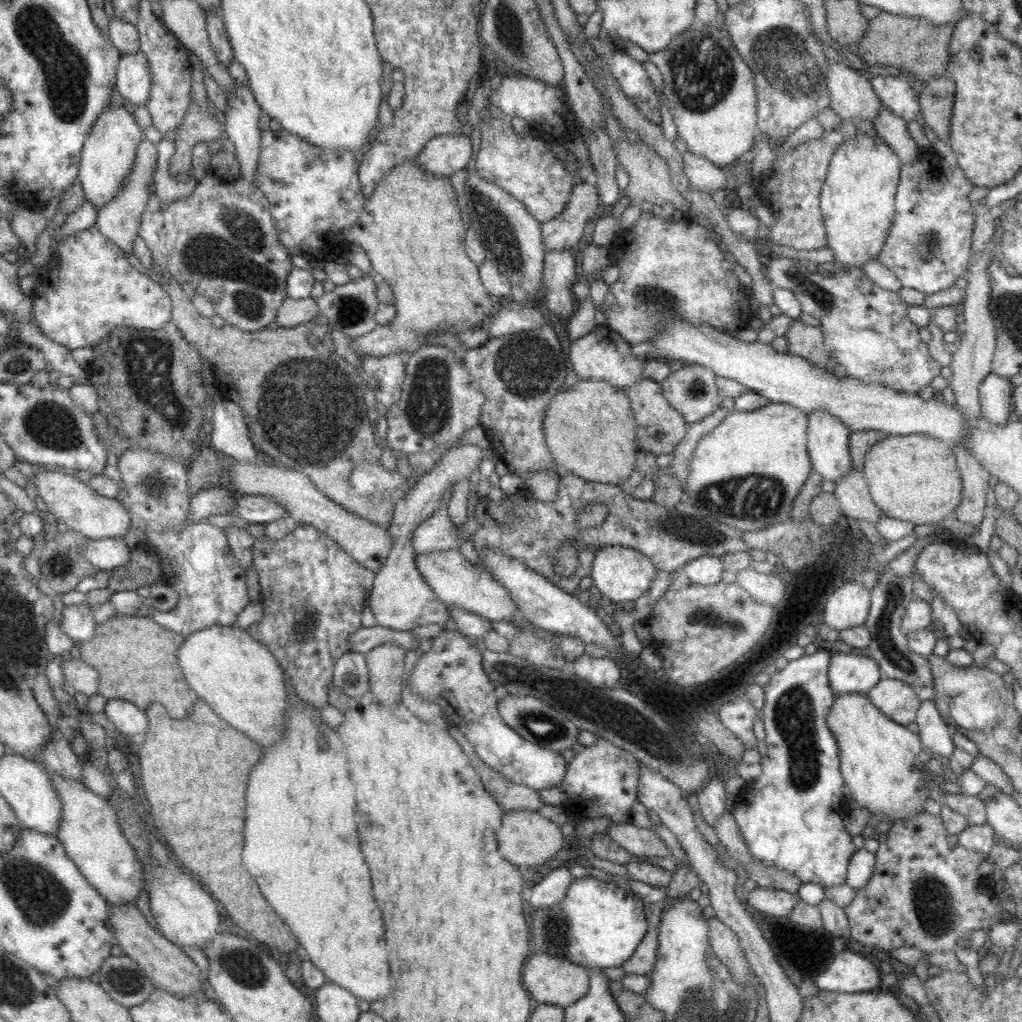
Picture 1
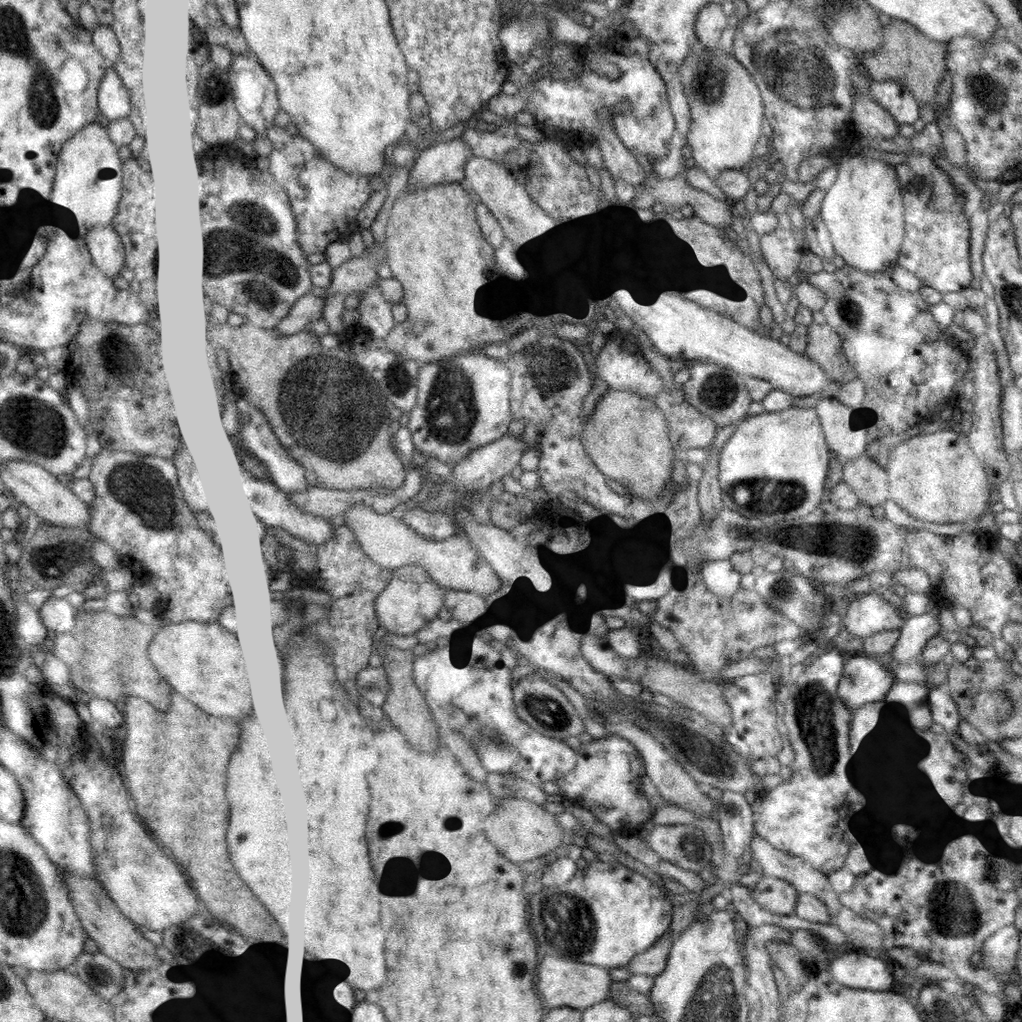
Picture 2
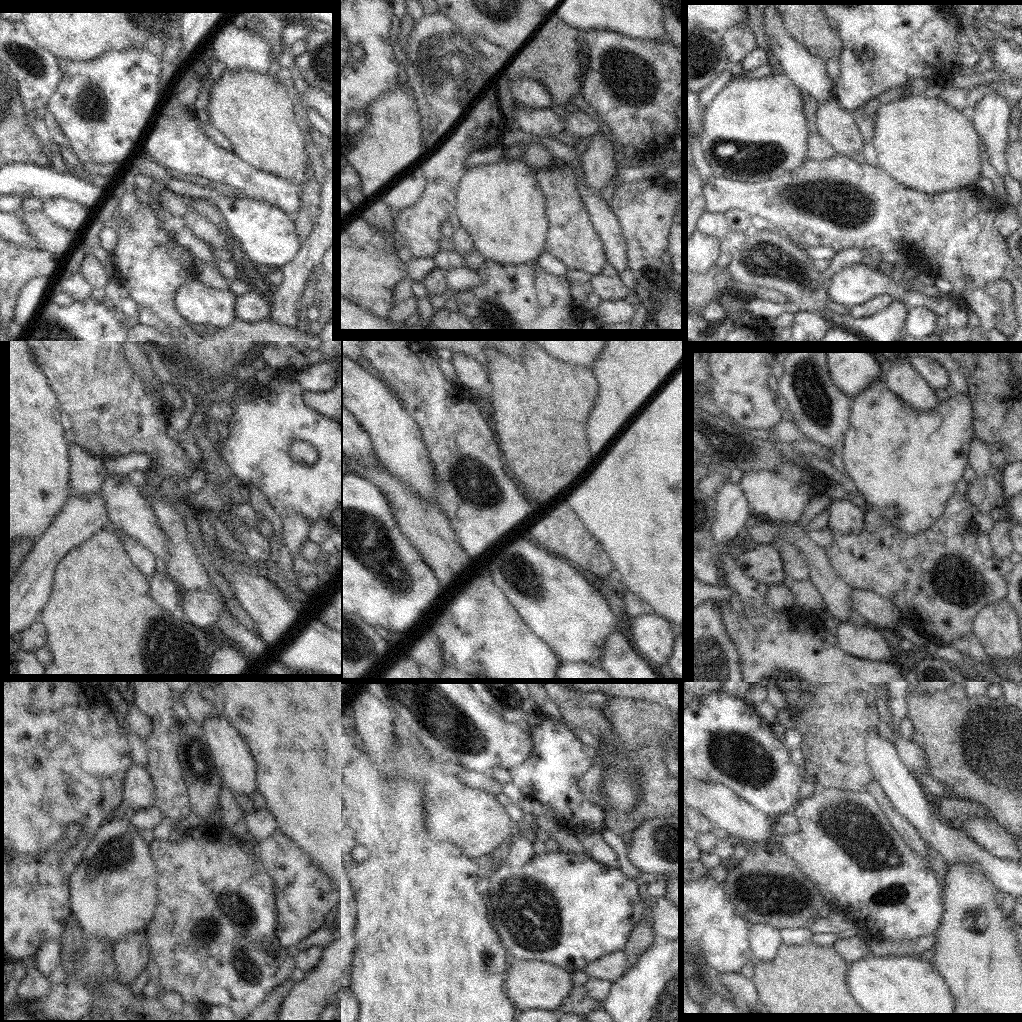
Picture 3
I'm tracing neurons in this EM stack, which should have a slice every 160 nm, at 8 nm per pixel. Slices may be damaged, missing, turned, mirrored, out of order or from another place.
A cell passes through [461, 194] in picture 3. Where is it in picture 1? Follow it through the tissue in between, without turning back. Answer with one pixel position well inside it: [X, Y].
[857, 199]

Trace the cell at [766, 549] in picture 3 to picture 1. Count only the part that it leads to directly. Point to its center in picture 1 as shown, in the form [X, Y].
[772, 902]

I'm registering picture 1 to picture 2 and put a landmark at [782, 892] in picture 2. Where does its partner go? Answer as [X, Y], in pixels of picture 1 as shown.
[765, 894]

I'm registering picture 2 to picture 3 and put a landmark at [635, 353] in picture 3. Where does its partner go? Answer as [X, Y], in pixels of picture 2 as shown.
[296, 687]

